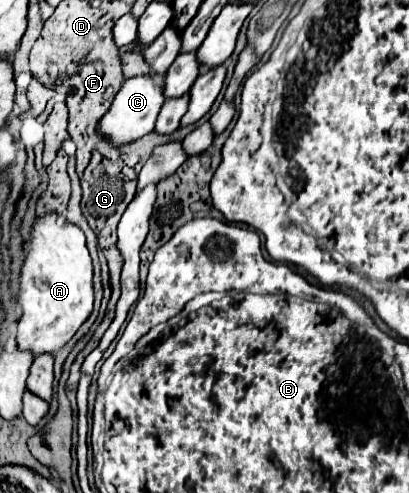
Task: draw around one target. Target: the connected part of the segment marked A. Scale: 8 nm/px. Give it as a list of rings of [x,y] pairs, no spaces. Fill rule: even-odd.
[[[55,211],[37,217],[31,235],[23,241],[23,265],[19,273],[19,305],[23,315],[17,327],[17,345],[41,353],[57,353],[89,317],[93,309],[93,269],[85,247],[83,231],[69,221],[61,221]]]

